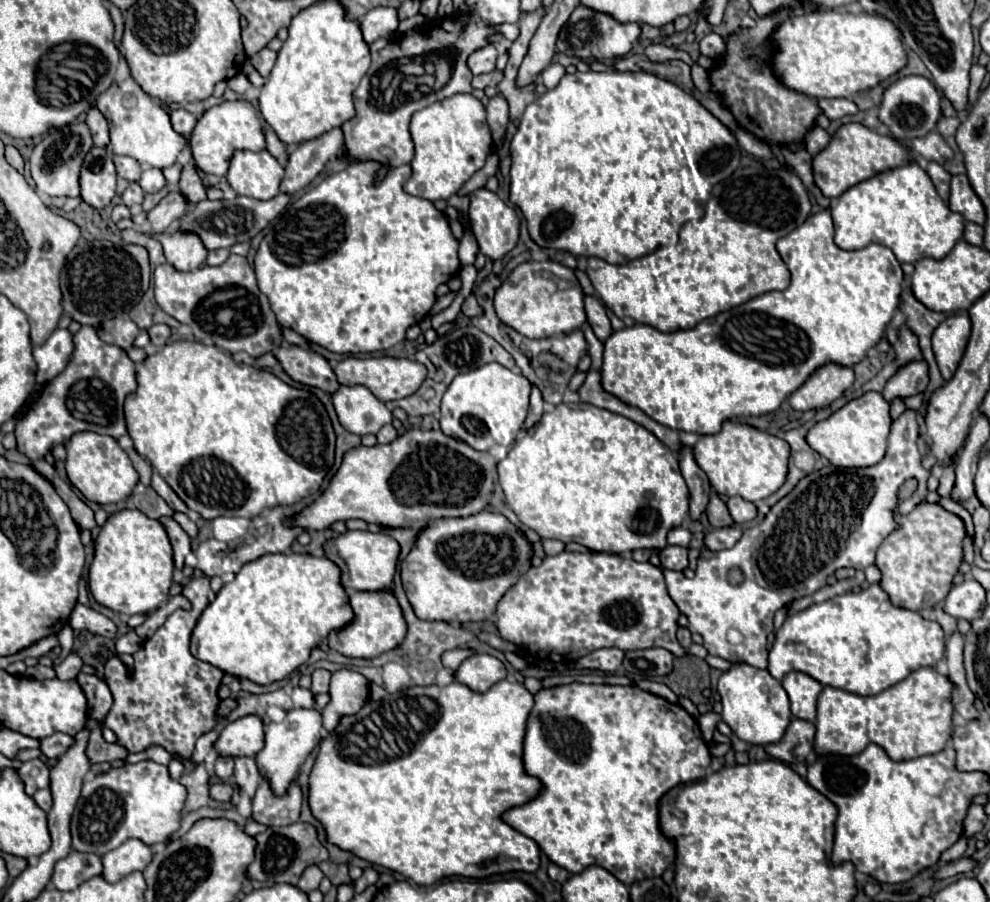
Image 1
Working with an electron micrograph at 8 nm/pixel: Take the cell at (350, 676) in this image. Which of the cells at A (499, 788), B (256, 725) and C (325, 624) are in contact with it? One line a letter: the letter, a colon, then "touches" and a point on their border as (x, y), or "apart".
A: touches (347, 716)
B: apart
C: apart

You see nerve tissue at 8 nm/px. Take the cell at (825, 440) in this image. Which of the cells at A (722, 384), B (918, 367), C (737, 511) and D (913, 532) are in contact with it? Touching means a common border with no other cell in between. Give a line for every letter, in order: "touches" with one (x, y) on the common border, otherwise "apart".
A: apart
B: touches (885, 397)
C: apart
D: apart

